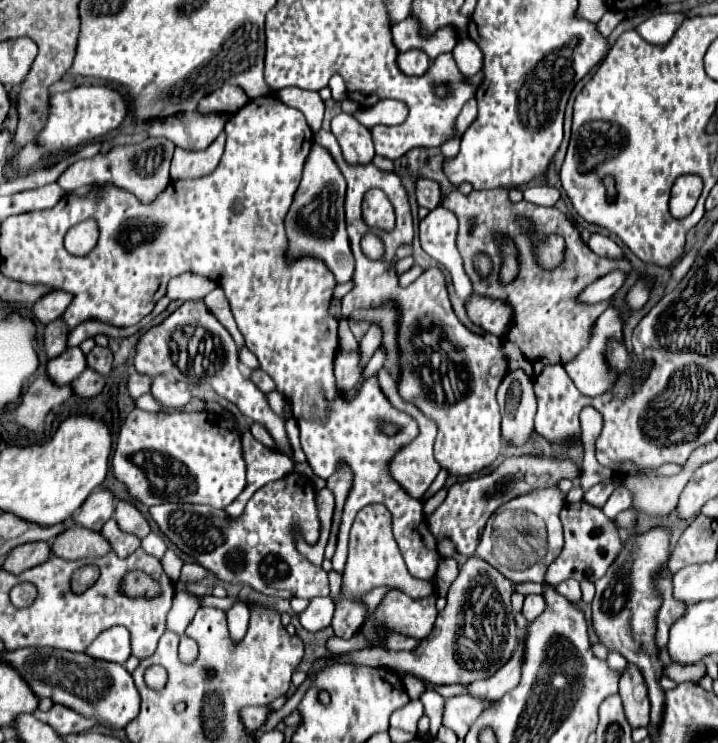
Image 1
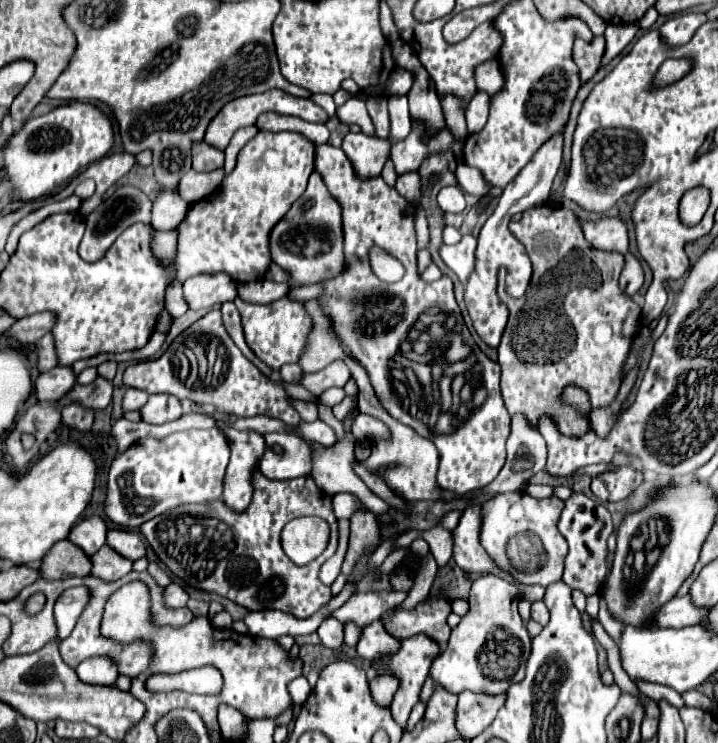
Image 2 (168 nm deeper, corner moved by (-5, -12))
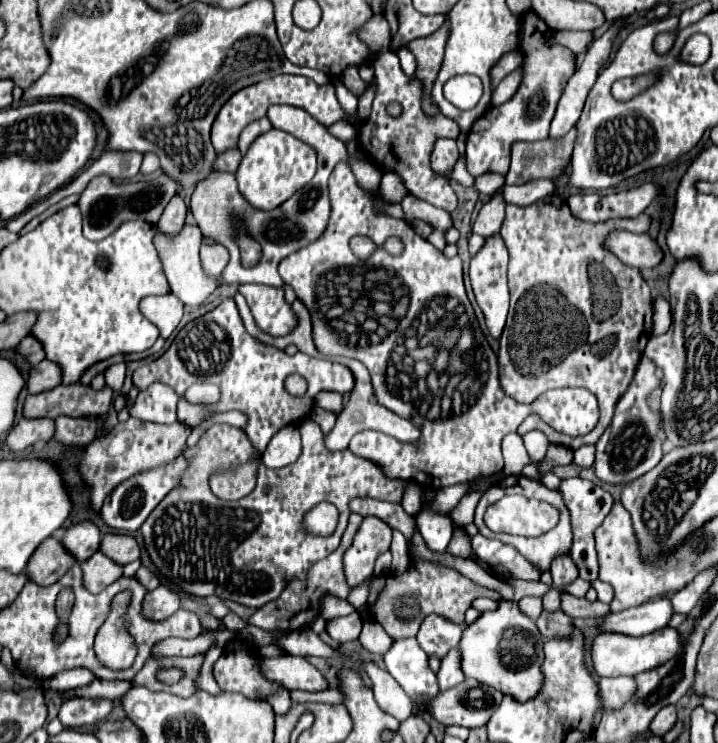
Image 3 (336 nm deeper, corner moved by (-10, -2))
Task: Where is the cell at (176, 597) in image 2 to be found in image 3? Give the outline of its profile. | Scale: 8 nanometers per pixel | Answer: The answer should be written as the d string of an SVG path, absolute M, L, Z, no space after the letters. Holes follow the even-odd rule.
M158 586L156 590L148 592L142 602L142 614L148 620L166 620L170 618L180 606L180 598L168 586Z

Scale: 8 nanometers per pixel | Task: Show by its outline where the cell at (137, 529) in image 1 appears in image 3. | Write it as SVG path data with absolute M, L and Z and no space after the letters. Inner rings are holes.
M106 534L100 542L100 552L120 566L126 566L140 558L138 542L132 536L120 536L120 534Z

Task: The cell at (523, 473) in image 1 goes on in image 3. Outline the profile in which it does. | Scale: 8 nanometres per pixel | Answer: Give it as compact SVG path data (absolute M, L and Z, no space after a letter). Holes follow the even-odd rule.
M474 536L472 538L472 548L476 552L476 556L494 568L504 568L510 572L512 578L520 578L520 580L528 580L528 582L538 582L542 570L538 566L534 566L532 562L528 562L514 546L502 544L500 540L490 540L484 536Z

